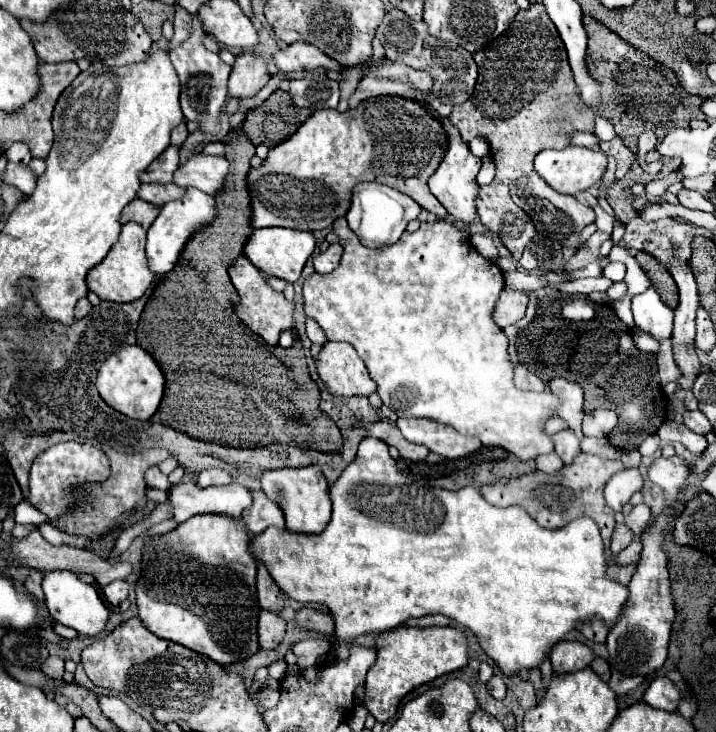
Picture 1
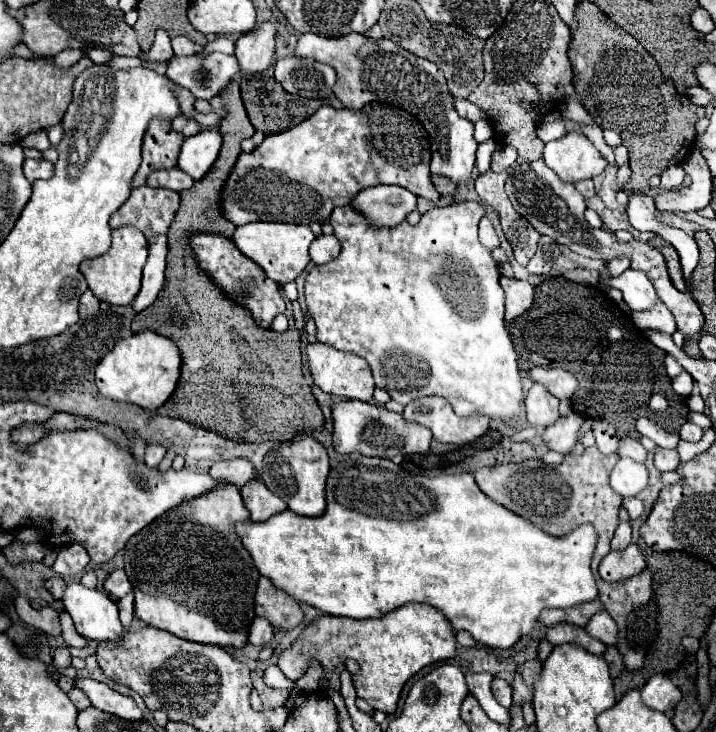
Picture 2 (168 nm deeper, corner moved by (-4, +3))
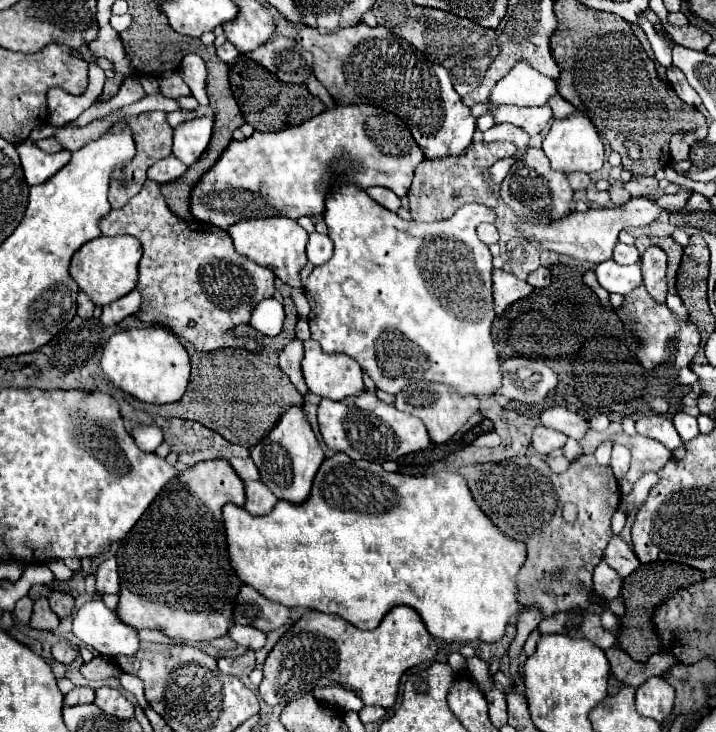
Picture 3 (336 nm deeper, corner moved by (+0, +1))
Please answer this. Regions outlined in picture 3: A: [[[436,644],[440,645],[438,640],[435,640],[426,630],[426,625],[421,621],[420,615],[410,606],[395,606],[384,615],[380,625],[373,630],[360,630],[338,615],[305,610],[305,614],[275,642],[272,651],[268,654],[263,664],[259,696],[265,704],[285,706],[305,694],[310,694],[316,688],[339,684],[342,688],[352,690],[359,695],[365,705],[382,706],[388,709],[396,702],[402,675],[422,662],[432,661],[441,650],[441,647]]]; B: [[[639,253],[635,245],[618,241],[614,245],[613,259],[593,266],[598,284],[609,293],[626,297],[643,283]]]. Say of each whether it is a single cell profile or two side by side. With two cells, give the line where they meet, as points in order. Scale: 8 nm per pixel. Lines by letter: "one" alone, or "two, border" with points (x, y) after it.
A: one
B: two, border (613, 258), (622, 264), (638, 263)

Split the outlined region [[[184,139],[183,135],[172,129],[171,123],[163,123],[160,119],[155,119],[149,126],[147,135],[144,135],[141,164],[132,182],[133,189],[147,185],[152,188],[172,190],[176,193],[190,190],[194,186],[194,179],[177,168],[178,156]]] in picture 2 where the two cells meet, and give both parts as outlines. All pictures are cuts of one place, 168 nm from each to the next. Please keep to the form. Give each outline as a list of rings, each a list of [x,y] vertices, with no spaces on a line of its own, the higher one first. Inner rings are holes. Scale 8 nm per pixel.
[[[155,119],[148,128],[147,135],[141,151],[141,164],[133,179],[133,189],[145,186],[149,174],[154,171],[167,170],[177,167],[178,156],[185,137],[172,129],[171,123],[163,123],[160,119]]]
[[[174,167],[167,170],[154,171],[149,174],[146,185],[152,188],[163,188],[180,193],[194,186],[194,179]]]

